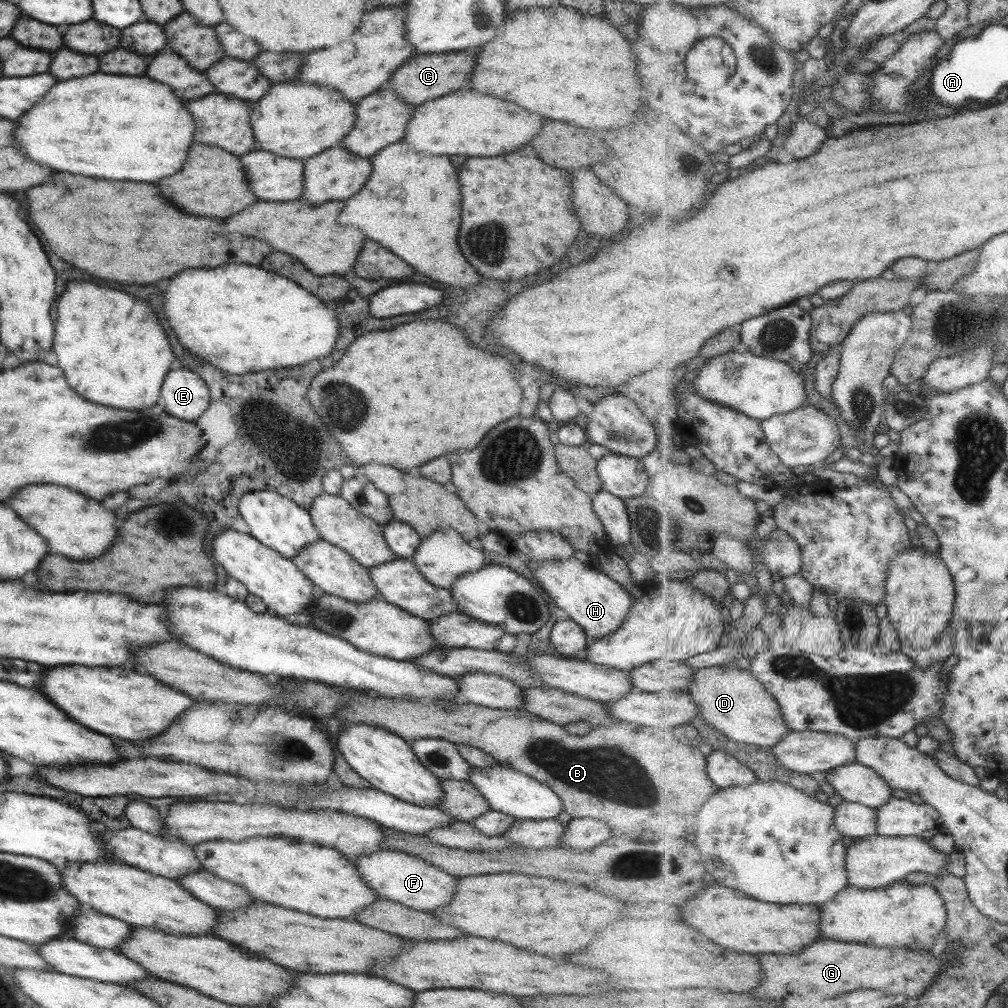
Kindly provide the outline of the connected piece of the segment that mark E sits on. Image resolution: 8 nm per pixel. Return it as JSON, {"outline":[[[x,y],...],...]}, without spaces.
{"outline":[[[171,370],[163,379],[156,402],[172,417],[194,421],[206,409],[211,393],[203,380],[189,370]]]}

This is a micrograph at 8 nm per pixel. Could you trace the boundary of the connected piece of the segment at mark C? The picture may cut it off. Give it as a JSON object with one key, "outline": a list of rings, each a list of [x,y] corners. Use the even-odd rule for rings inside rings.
{"outline":[[[455,51],[452,53],[416,53],[407,59],[385,83],[384,87],[395,90],[397,98],[414,108],[425,100],[447,95],[471,80],[471,70],[475,66],[477,52]]]}

